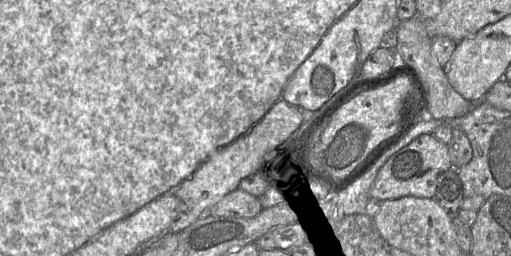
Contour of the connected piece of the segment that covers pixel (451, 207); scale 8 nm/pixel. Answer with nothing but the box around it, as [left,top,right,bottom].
[433,167,464,218]

